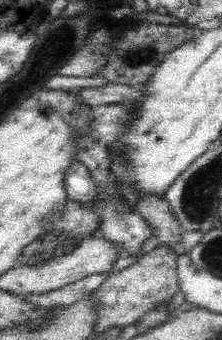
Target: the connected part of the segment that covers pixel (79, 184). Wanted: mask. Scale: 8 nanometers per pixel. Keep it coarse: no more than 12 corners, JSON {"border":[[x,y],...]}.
{"border":[[76,160],[64,176],[67,197],[80,205],[96,199],[96,182]]}

